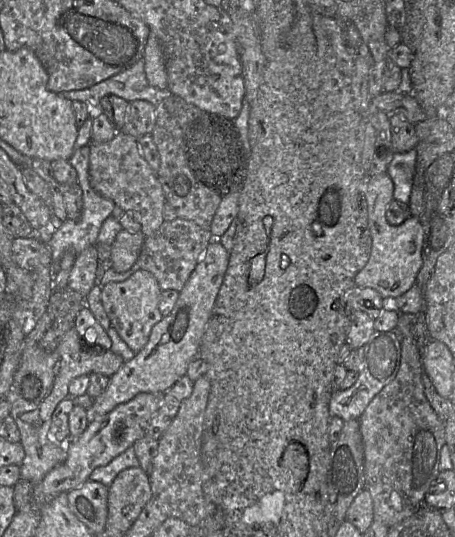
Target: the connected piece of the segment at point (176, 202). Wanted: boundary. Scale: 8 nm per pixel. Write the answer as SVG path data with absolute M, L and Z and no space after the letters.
M173 94L155 105L155 109L156 121L151 135L160 156L160 166L156 175L166 202L174 208L179 219L192 221L203 229L209 229L223 196L205 186L194 176L188 166L183 144L184 135L193 128L194 121L204 111Z

